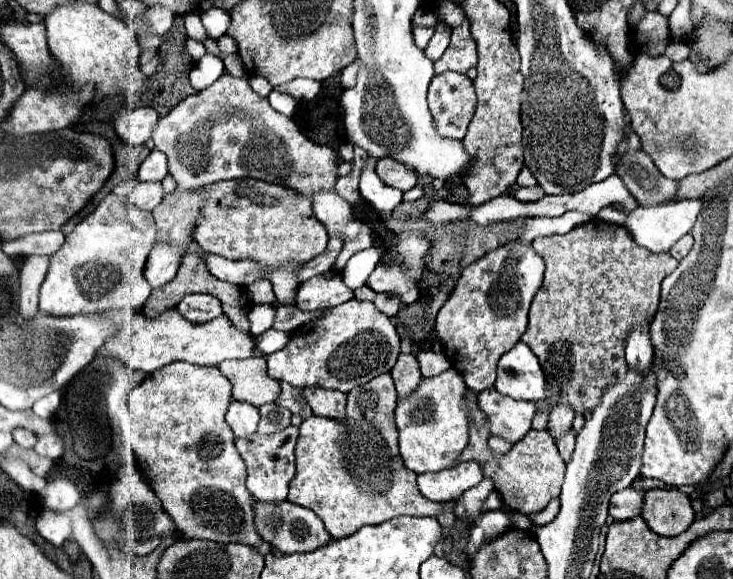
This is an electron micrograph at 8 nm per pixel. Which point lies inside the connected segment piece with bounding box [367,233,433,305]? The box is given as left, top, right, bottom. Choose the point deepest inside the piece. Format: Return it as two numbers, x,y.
400,275

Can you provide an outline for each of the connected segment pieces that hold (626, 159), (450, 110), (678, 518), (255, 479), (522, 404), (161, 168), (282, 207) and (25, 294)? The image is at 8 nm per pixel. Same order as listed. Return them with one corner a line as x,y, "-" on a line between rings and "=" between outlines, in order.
627,151
617,163
617,175
639,205
661,205
677,199
677,181
663,177
645,151
=
447,71
433,77
429,85
429,111
439,135
463,141
475,107
475,87
467,75
=
651,489
645,495
643,519
657,535
675,537
695,521
691,497
679,489
=
287,427
273,435
247,435
237,439
237,449
247,463
247,489
257,501
283,501
289,493
289,483
295,477
295,441
299,427
=
495,389
479,393
479,407
487,413
491,433
509,443
521,441
531,431
531,421
537,413
535,403
503,397
=
153,149
149,153
149,157
141,163
137,179
139,181
163,181
167,173
169,173
169,169
167,169
167,157
165,157
165,153
=
233,179
233,181
219,181
219,183
207,185
205,195
207,195
207,201
203,203
199,211
193,237
207,253
215,253
231,261
251,259
265,269
267,267
279,269
283,265
307,263
327,249
329,233
323,227
323,223
315,219
311,199
301,193
295,193
289,187
281,187
281,185
273,185
273,183
265,183
257,179
=
31,255
23,261
21,265
21,315
25,319
35,317
37,313
37,297
39,297
39,287
47,275
47,265
49,265
49,257
39,257
39,255

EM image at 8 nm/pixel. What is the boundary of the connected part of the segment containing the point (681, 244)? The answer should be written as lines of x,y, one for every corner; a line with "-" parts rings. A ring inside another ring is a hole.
687,233
685,237
681,237
673,247
671,247
671,255
677,259
677,261
681,261
689,251
691,251
691,247
693,247
693,235
691,233

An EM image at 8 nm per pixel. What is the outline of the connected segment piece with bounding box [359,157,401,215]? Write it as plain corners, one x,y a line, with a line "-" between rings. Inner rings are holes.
367,157
363,171
361,171
361,195
363,199
367,199
375,209
383,211
383,213
391,213
399,203
401,203
401,191
395,187
385,185
379,175
375,173
375,165
379,159
375,157

